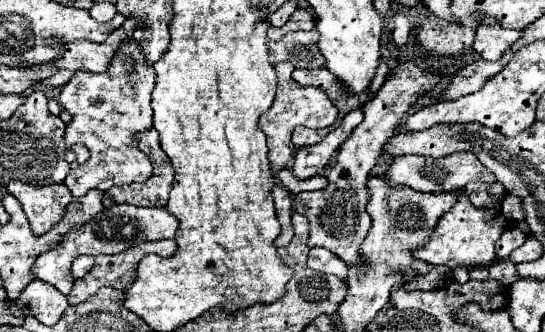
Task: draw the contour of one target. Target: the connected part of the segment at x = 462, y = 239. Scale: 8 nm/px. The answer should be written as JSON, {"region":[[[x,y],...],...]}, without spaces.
{"region":[[[451,191],[457,197],[457,203],[441,215],[437,221],[433,235],[429,237],[429,243],[417,247],[415,259],[427,261],[431,265],[445,265],[445,267],[459,267],[459,265],[489,265],[495,259],[495,241],[501,237],[501,231],[505,229],[507,221],[501,215],[501,211],[495,209],[477,209],[473,203],[469,203],[467,197],[463,197],[463,191]]]}

